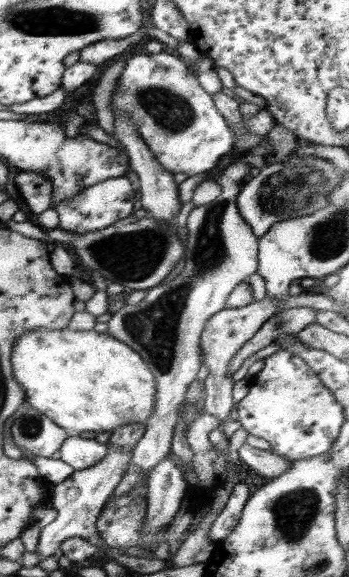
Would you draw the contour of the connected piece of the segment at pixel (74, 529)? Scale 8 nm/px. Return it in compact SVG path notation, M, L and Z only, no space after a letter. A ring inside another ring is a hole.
M110 439L106 445L108 446L108 451L102 462L84 470L74 470L67 480L54 486L54 491L51 494L51 505L55 507L58 514L54 521L40 529L36 550L40 561L54 555L64 540L74 536L87 539L96 547L98 553L103 552L101 546L108 546L97 532L96 520L101 514L103 505L107 504L107 500L112 496L120 480L123 478L125 474L123 470L130 467L132 448L124 448L124 446L112 444ZM71 488L77 490L77 496L73 500L71 500Z

